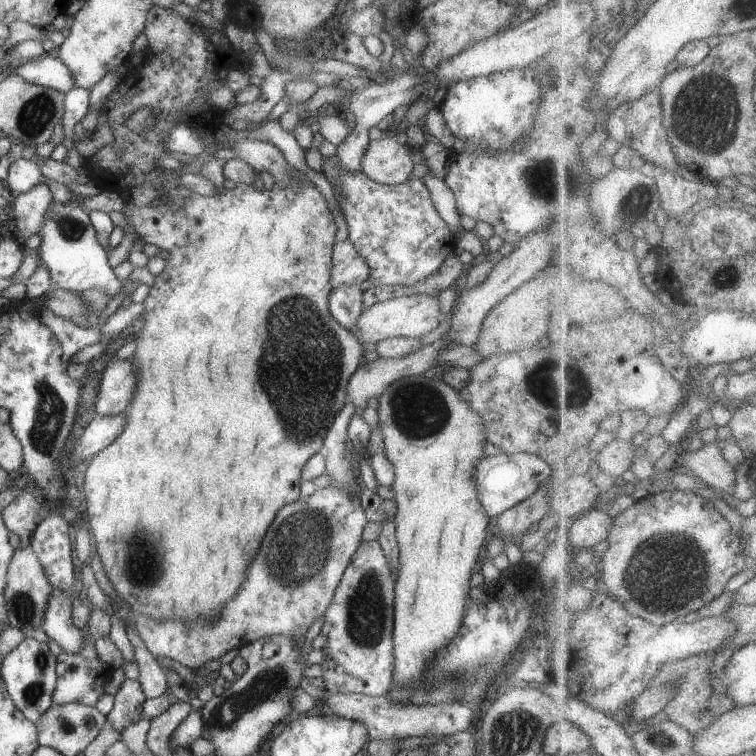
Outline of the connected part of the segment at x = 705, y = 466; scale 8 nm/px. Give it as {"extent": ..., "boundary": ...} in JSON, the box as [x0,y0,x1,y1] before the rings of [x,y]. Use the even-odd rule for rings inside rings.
{"extent":[682,437,738,495],"boundary":[[[708,437],[699,451],[692,452],[685,445],[682,458],[693,474],[702,478],[706,484],[733,495],[736,494],[738,474],[736,468],[724,458],[720,447],[719,443]]]}

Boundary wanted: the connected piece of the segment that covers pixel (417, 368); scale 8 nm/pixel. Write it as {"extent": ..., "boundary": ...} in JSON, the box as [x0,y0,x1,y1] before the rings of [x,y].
{"extent":[347,333,458,410],"boundary":[[[444,333],[439,340],[432,344],[424,345],[420,350],[412,354],[391,359],[383,359],[380,357],[374,361],[367,362],[364,366],[357,368],[350,377],[349,383],[347,384],[348,400],[352,401],[356,407],[361,406],[363,410],[365,410],[368,407],[366,402],[368,402],[370,398],[378,400],[379,396],[385,391],[385,388],[389,384],[392,384],[395,380],[401,379],[402,377],[423,375],[425,372],[428,372],[430,368],[437,366],[439,353],[456,345],[458,344],[455,343],[455,340],[451,339],[448,333]]]}

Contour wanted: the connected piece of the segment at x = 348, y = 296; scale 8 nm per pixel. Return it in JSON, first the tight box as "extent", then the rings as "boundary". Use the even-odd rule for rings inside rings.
{"extent":[328,284,363,331],"boundary":[[[343,284],[331,289],[328,299],[331,315],[351,331],[363,311],[363,291],[359,285]]]}

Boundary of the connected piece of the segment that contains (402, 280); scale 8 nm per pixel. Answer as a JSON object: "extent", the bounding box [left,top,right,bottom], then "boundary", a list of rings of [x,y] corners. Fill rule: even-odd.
{"extent":[321,155,457,287],"boundary":[[[336,155],[332,158],[323,157],[323,160],[321,172],[340,192],[339,207],[347,222],[350,242],[370,265],[371,273],[368,280],[372,283],[372,287],[384,285],[409,287],[435,273],[446,257],[454,254],[457,240],[446,221],[436,211],[430,199],[430,192],[422,180],[409,179],[397,185],[383,185],[374,182],[362,171],[345,173],[339,169],[339,160]]]}

